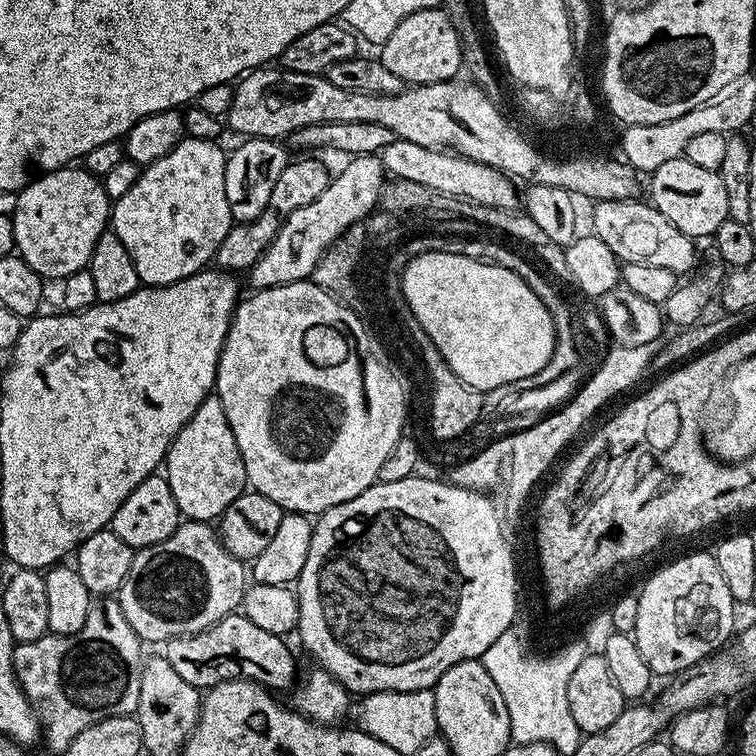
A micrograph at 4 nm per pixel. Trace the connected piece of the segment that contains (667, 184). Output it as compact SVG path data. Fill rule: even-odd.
M679 156L651 169L650 176L652 176L651 207L657 208L667 220L674 222L674 226L678 226L682 234L693 238L715 237L718 226L722 226L722 222L728 219L726 186L722 186L719 172L705 170L703 166Z

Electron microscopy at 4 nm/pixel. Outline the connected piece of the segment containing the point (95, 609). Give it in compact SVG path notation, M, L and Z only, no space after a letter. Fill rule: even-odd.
M116 598L97 599L78 634L49 634L13 647L12 665L40 718L42 736L48 739L50 751L64 753L70 742L94 722L135 713L146 659L143 647Z

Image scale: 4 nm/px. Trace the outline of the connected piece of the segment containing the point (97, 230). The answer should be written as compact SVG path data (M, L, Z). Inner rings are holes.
M83 166L55 168L53 172L37 175L32 183L20 189L15 200L16 209L11 209L10 215L14 222L16 252L41 278L63 282L70 274L87 269L98 238L110 224L110 201L101 177L90 175Z

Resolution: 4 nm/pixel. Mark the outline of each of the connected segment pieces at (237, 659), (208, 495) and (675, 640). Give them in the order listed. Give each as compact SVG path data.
M233 614L222 618L214 626L198 634L179 636L167 641L163 645L162 655L170 662L170 666L174 666L174 671L185 682L190 682L190 686L201 690L207 690L213 684L221 684L224 680L239 680L241 677L245 680L255 680L269 690L288 687L291 689L297 683L298 675L296 676L296 656L288 649L288 643L285 637L269 634L267 630L254 626L254 622L250 622L250 618L246 618L243 614Z
M214 394L200 403L194 418L174 438L168 451L166 475L181 517L189 520L215 521L246 490L248 479L242 454L238 442L234 442L234 430L226 422L226 410L222 410L222 402Z
M711 551L692 552L689 556L658 569L645 582L644 589L639 589L638 622L634 633L638 651L642 653L642 658L646 658L646 666L650 666L657 677L672 678L683 674L701 660L707 660L709 656L721 651L733 639L732 627L736 624L736 609L737 605L732 599L726 578L719 570L715 555Z

